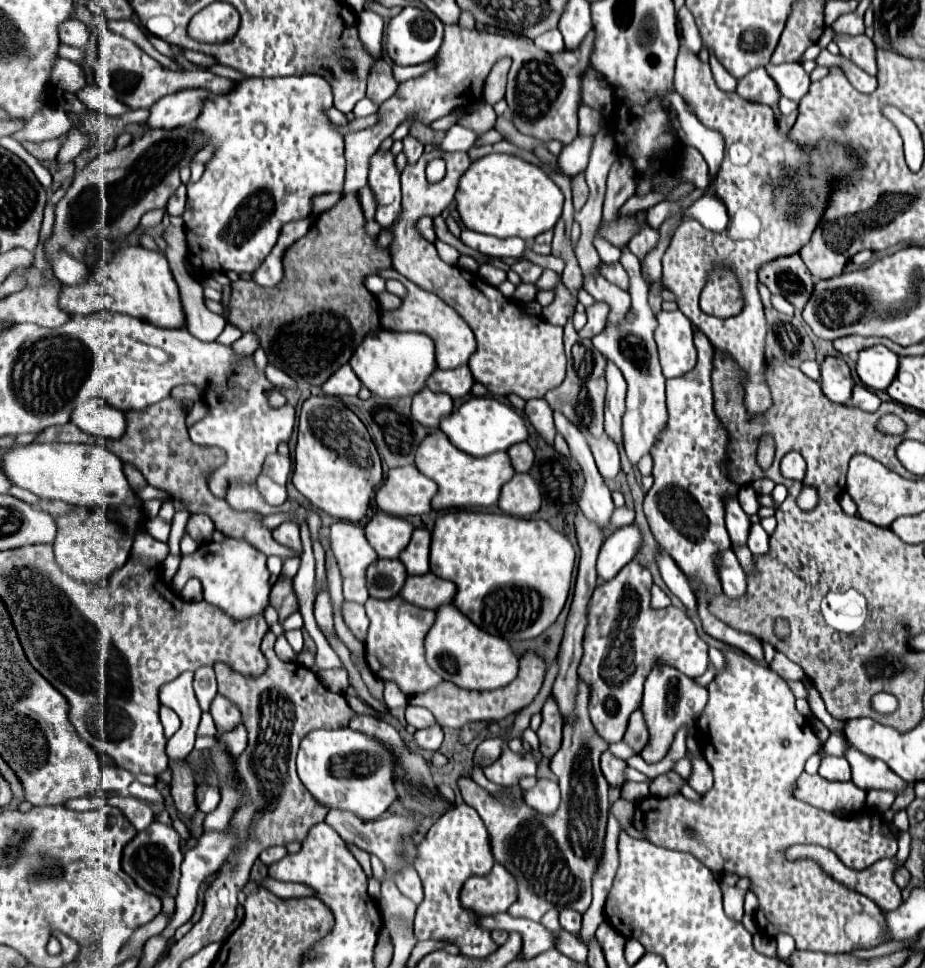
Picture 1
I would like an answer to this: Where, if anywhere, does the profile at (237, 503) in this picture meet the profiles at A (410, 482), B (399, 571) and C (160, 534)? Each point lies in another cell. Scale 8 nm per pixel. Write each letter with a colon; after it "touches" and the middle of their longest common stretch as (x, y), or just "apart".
A: apart
B: apart
C: apart

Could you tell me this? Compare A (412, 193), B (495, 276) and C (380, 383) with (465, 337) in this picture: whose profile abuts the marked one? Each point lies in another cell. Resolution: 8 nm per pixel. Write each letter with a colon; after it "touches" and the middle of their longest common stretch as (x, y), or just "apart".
A: touches (446, 304)
B: apart
C: touches (418, 332)

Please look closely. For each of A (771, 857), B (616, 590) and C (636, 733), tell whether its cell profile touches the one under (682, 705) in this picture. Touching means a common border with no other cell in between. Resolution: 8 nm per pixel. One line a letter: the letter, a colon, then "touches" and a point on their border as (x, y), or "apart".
A: touches (702, 709)
B: touches (653, 667)
C: touches (647, 728)

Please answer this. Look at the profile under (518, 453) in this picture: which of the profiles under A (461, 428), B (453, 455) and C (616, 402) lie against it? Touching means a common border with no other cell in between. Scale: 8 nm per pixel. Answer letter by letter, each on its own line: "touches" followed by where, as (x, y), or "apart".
A: touches (515, 444)
B: touches (510, 461)
C: apart

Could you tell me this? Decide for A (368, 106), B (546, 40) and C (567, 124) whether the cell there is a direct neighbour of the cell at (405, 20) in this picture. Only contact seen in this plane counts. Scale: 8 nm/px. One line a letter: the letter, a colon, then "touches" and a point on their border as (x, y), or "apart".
A: apart
B: apart
C: touches (441, 44)

